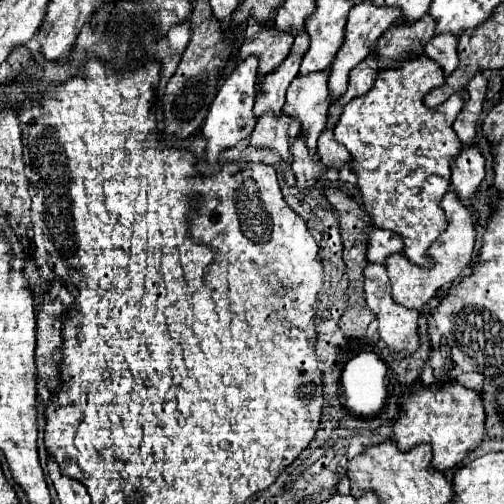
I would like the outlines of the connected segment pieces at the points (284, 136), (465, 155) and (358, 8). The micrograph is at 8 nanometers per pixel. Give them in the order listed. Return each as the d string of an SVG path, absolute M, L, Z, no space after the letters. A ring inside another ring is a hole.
M266 113L266 117L258 117L258 125L250 135L250 143L254 147L274 149L284 161L292 161L290 145L298 135L300 121L296 121L296 117L288 117L284 113L282 117L272 117L272 113Z
M464 145L452 161L452 185L460 201L472 209L470 199L484 179L484 157L476 145Z
M360 1L360 5L354 5L350 9L350 15L348 15L348 23L346 23L346 41L342 45L342 49L338 51L338 55L334 57L332 61L332 73L330 73L330 91L332 91L332 99L338 99L340 95L346 93L346 87L348 87L348 73L360 63L364 61L370 51L374 49L378 37L400 17L400 9L392 9L392 7L376 7L372 1Z

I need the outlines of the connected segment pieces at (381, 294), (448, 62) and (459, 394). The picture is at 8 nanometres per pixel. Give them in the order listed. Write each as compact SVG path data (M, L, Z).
M368 263L364 269L364 293L366 293L366 303L372 309L372 313L378 319L378 331L382 341L398 353L414 353L420 345L420 337L418 337L418 311L416 309L408 309L398 305L392 295L390 295L390 281L388 281L388 273L384 265L376 265L376 263Z
M438 33L424 47L426 55L432 57L444 69L446 75L450 75L456 69L456 65L458 65L456 43L458 43L458 37L452 37L452 33L446 33L446 35L444 33Z
M458 381L448 385L414 385L408 387L400 399L400 417L394 423L394 443L400 451L410 451L420 443L432 445L432 467L446 471L456 467L466 453L476 449L484 437L484 405L474 389L466 389Z

